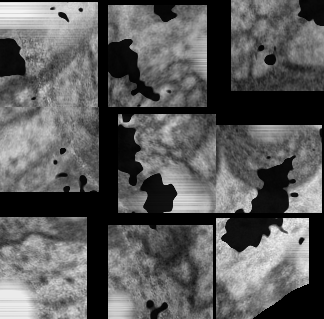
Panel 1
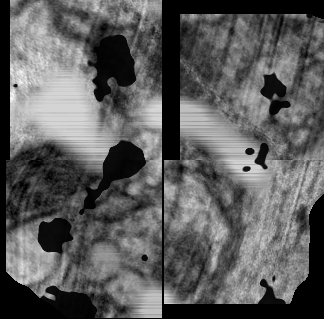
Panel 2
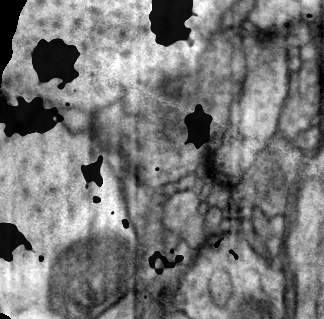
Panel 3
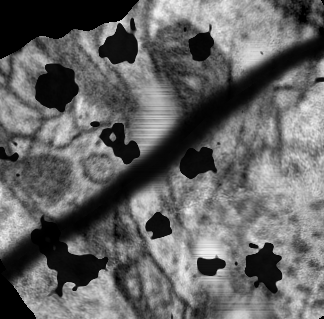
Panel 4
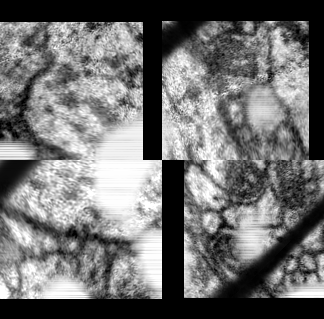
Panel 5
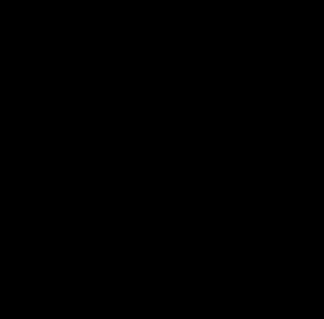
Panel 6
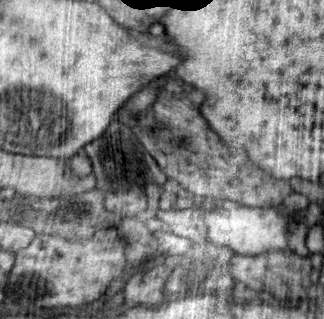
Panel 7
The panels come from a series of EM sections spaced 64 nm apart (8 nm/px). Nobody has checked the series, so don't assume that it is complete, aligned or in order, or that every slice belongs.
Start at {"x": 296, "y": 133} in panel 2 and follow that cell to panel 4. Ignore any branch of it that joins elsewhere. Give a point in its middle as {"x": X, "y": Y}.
{"x": 132, "y": 287}

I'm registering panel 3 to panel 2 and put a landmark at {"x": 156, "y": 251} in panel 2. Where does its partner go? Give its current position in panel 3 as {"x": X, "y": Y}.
{"x": 219, "y": 307}

